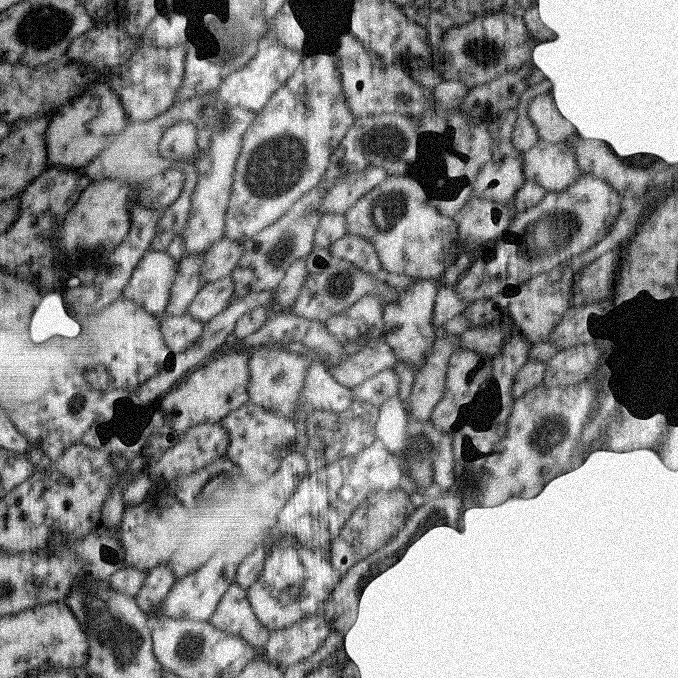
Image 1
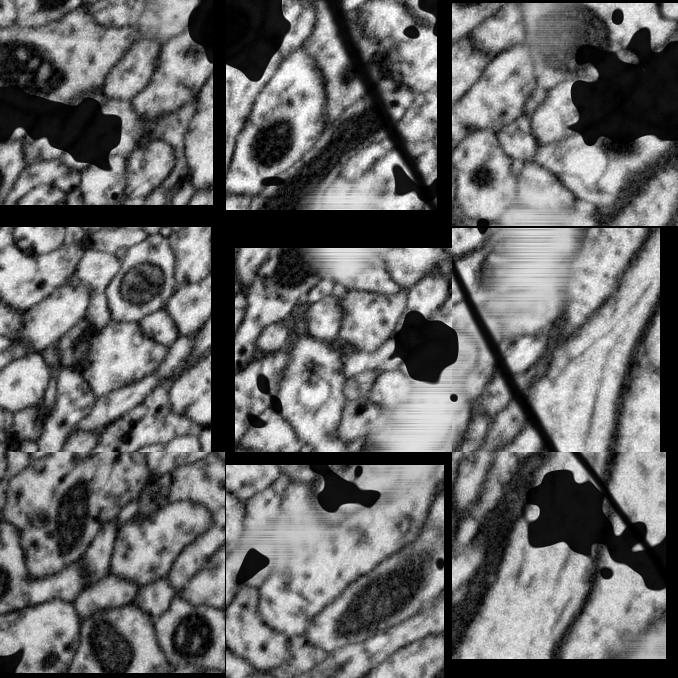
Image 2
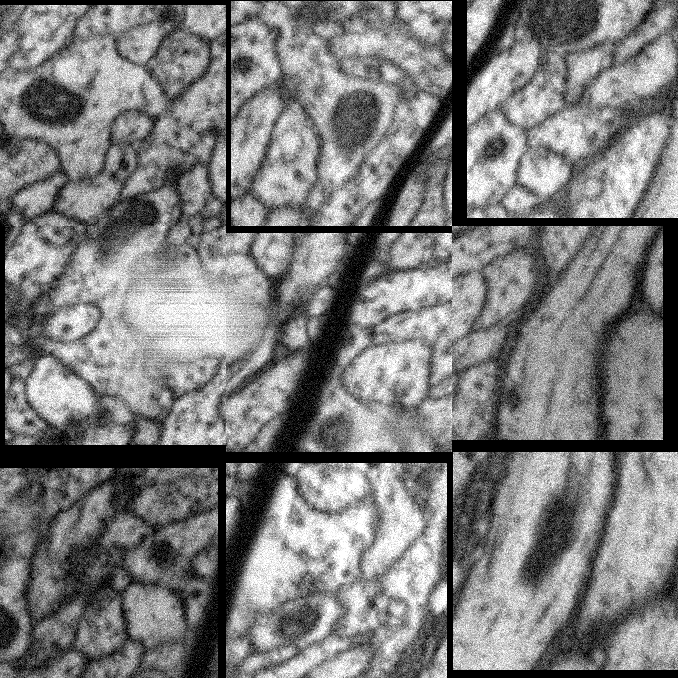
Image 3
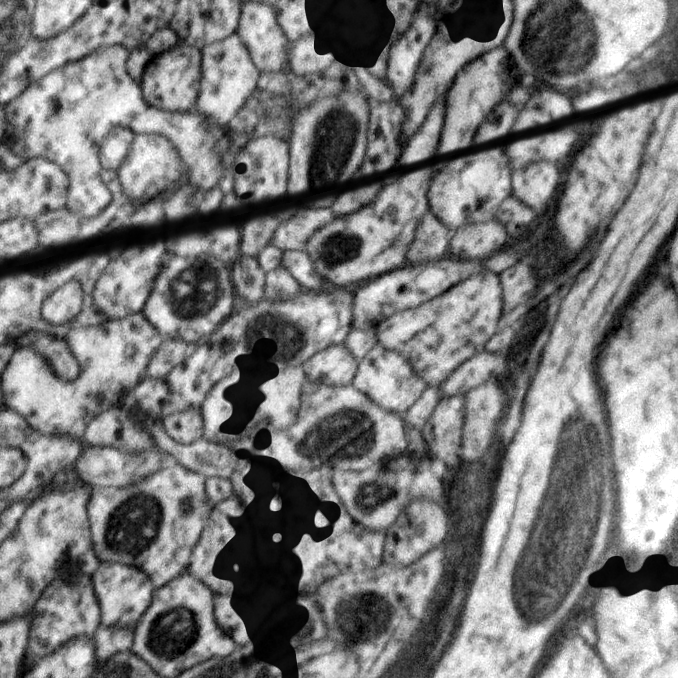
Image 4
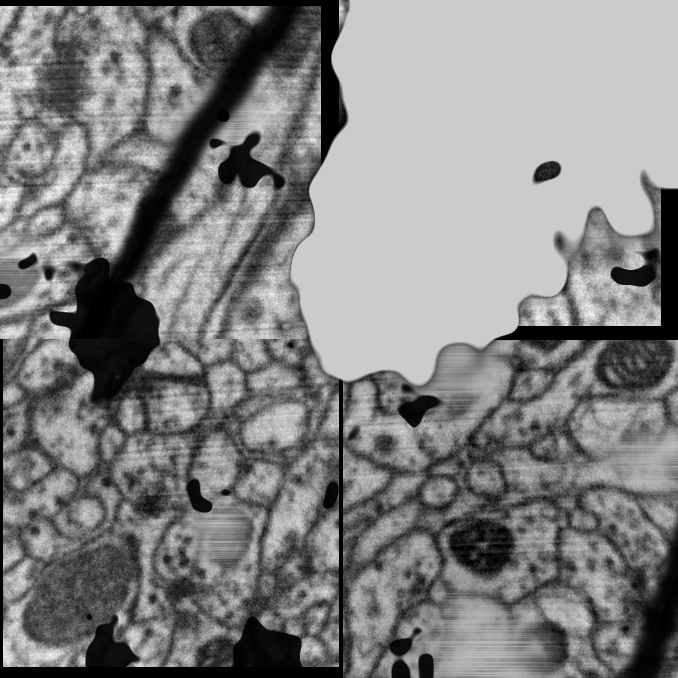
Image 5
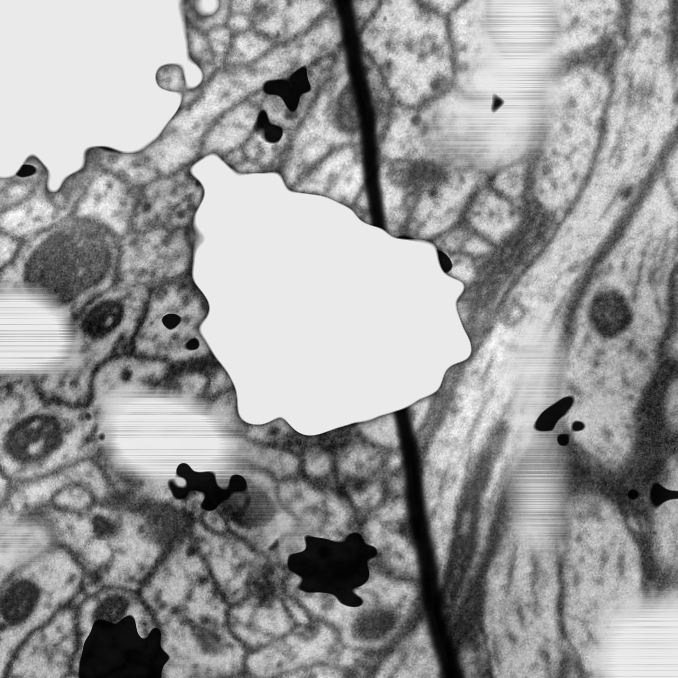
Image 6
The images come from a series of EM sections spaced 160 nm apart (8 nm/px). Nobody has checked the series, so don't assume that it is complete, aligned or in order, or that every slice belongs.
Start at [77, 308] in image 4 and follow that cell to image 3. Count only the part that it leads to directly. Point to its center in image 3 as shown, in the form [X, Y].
[73, 324]

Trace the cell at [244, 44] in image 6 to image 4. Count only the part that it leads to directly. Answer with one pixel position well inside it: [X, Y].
[307, 56]

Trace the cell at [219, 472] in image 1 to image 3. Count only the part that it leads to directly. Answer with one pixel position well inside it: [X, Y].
[164, 561]

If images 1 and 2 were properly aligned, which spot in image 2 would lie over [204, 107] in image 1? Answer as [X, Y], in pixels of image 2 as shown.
[202, 79]

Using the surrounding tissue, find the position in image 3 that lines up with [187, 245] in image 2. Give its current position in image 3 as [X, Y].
[219, 254]

